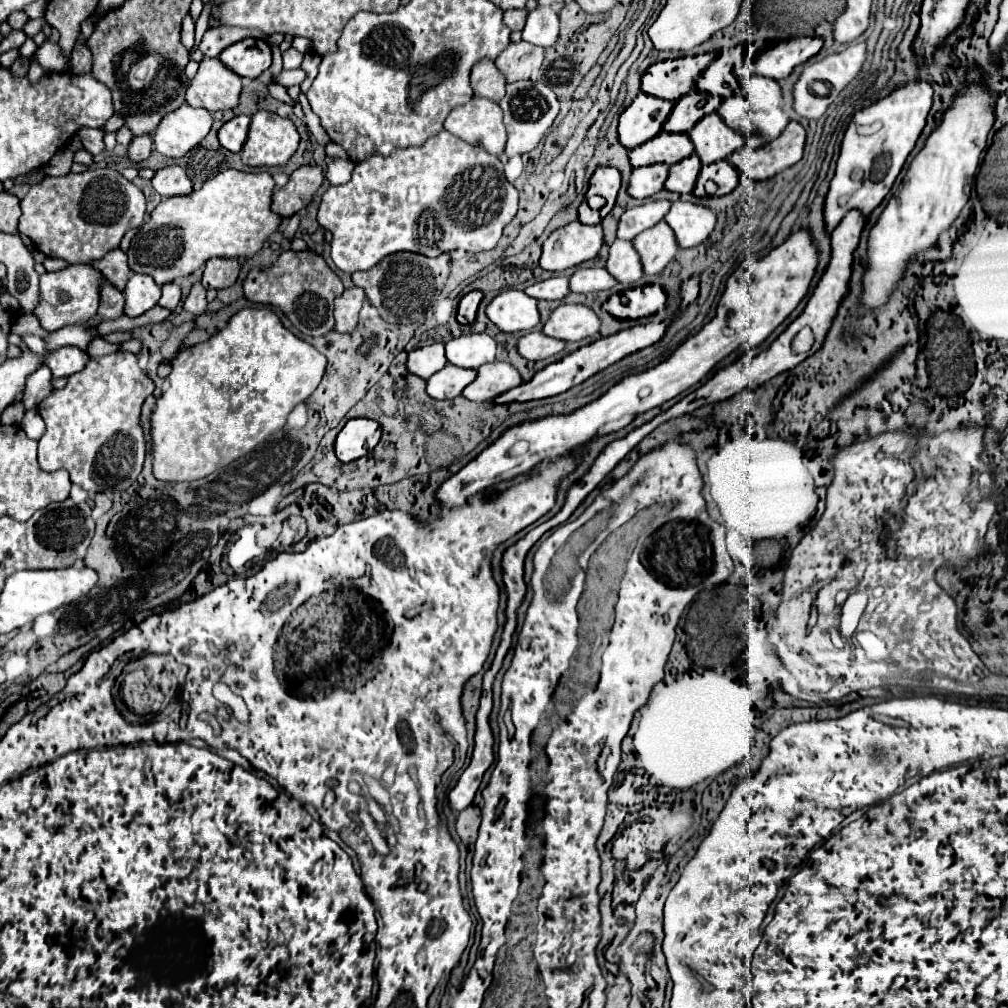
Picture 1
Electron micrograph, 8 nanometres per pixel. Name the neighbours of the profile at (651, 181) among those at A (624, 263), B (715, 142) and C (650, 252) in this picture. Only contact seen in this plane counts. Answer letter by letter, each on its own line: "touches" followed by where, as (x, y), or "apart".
A: apart
B: apart
C: apart

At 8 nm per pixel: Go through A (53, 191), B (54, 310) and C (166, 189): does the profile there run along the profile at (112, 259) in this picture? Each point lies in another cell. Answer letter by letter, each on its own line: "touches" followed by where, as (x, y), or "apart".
A: touches (104, 255)
B: touches (98, 270)
C: apart

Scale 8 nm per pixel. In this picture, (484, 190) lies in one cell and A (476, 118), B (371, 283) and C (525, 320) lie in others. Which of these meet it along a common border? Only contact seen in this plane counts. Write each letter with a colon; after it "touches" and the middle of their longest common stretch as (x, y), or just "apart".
A: touches (473, 143)
B: touches (399, 252)
C: apart

